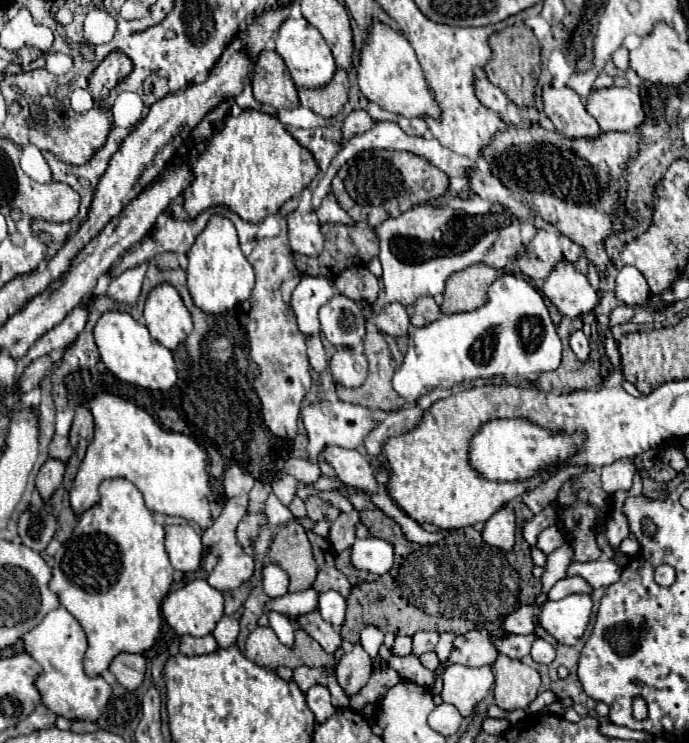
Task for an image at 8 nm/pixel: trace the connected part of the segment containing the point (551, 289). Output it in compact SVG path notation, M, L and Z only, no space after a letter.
M565 257L557 261L551 275L543 281L541 291L553 301L561 315L571 319L589 313L599 303L599 297L587 275L581 273L577 265L569 263Z

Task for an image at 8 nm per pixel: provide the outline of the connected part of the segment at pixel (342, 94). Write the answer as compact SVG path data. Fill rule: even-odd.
M339 67L337 75L333 75L333 79L325 87L317 87L317 91L305 91L303 87L299 87L299 101L303 107L309 107L311 111L323 115L325 119L331 119L345 105L347 93L349 93L347 73L343 67Z

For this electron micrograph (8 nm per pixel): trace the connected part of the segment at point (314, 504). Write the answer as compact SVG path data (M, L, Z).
M311 495L305 499L305 507L307 507L307 515L313 521L321 521L323 519L323 501L319 495Z

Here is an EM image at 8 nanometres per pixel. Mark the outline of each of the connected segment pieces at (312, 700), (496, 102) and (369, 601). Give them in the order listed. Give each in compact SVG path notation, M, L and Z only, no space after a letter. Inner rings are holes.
M313 685L307 691L307 705L315 713L315 723L325 721L335 711L335 707L331 705L331 699L329 699L329 689L325 685Z
M477 77L477 79L473 81L473 89L475 89L477 99L479 99L487 109L497 111L499 115L505 113L505 107L507 107L507 103L509 103L509 99L507 99L505 93L503 93L499 87L495 87L487 77Z
M518 497L508 503L514 510L517 524L515 549L509 553L485 545L473 527L451 529L435 545L409 543L399 525L381 509L359 511L361 523L369 531L373 527L373 535L393 545L397 569L395 581L401 591L395 585L387 589L381 579L353 587L347 597L347 617L341 627L343 641L351 645L357 643L359 631L365 625L375 625L383 633L393 631L397 635L415 635L421 629L433 629L439 633L453 631L455 635L461 635L483 627L491 635L505 635L501 629L505 615L515 611L519 605L533 603L533 599L541 593L541 583L531 575L533 561L529 545L522 535L522 527L533 518L533 513L521 501ZM351 609L355 613L351 613Z

